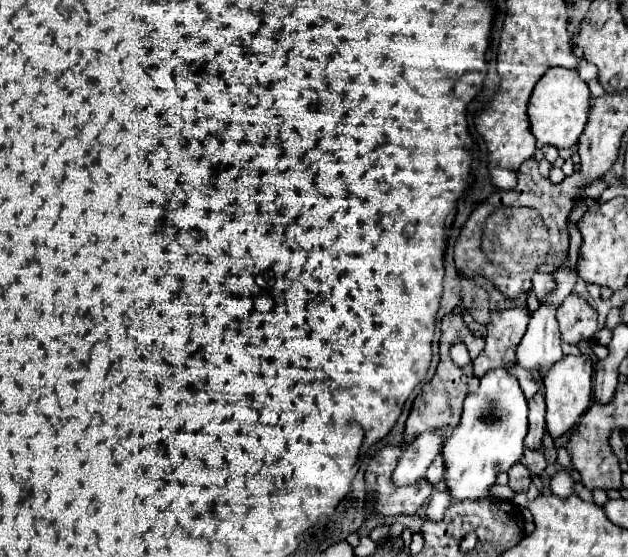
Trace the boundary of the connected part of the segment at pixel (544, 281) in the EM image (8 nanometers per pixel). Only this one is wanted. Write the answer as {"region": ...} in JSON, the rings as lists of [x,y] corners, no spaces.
{"region":[[[533,274],[533,292],[537,294],[539,300],[543,300],[547,294],[551,294],[551,290],[557,288],[557,282],[551,274]]]}

